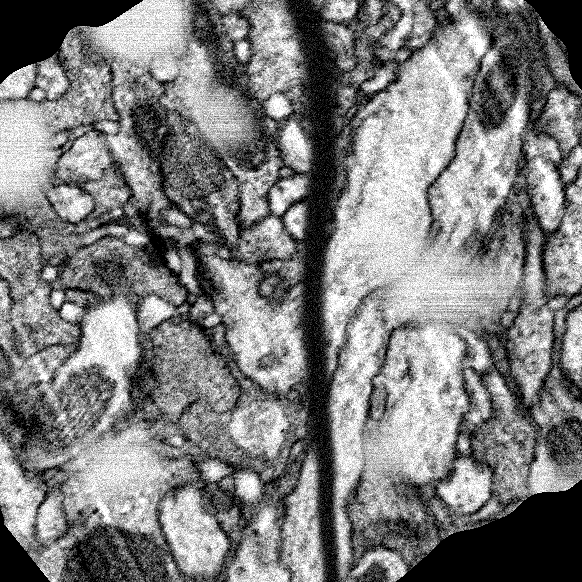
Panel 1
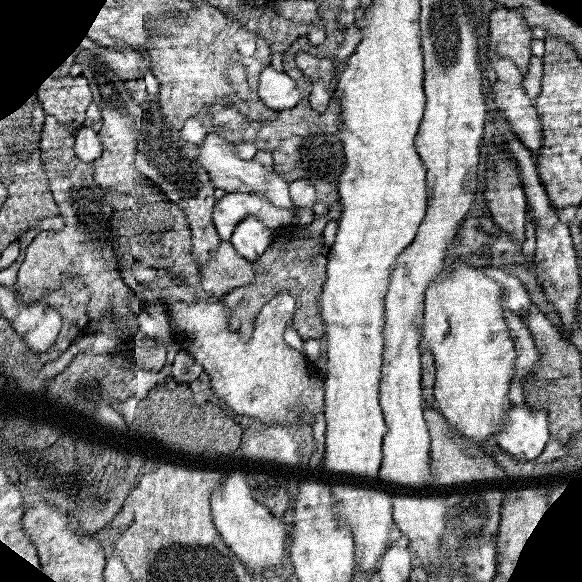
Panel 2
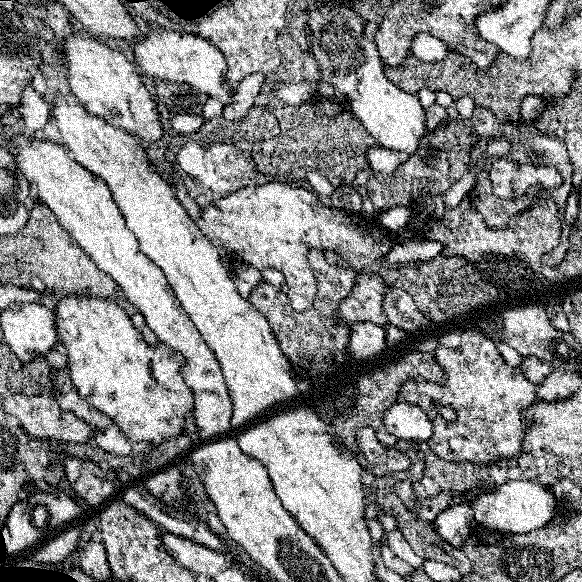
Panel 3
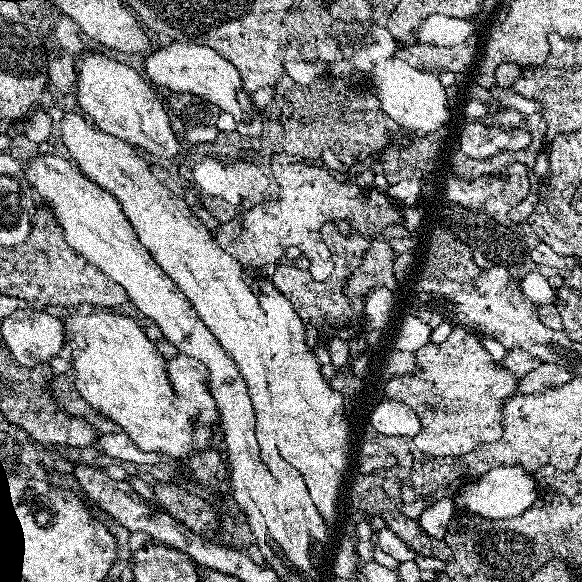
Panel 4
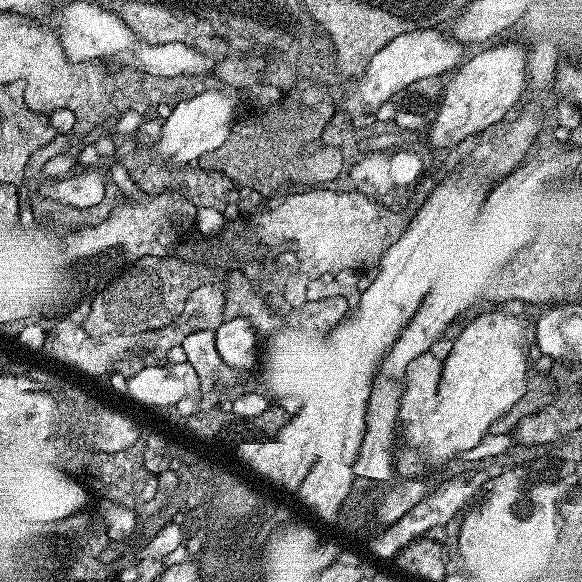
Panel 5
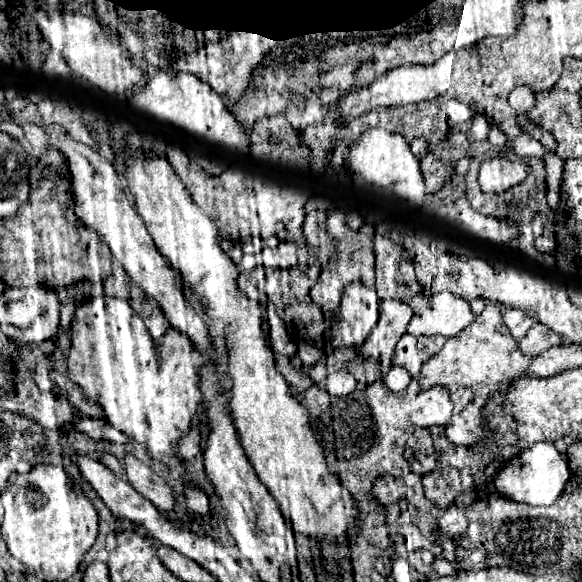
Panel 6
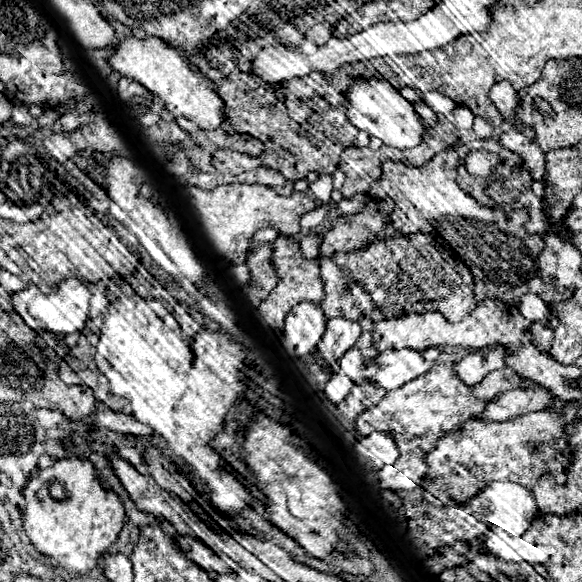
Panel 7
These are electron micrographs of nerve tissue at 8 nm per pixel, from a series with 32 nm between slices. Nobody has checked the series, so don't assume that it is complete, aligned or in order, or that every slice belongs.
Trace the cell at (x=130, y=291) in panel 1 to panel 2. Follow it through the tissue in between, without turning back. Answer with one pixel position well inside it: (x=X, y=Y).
(x=86, y=383)

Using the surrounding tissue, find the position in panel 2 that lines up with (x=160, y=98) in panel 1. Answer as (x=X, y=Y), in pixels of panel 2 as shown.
(x=94, y=178)

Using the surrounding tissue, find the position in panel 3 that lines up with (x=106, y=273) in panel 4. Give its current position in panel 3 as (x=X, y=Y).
(x=97, y=260)

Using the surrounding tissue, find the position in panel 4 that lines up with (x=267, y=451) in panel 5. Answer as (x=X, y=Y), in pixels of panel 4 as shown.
(x=312, y=417)

